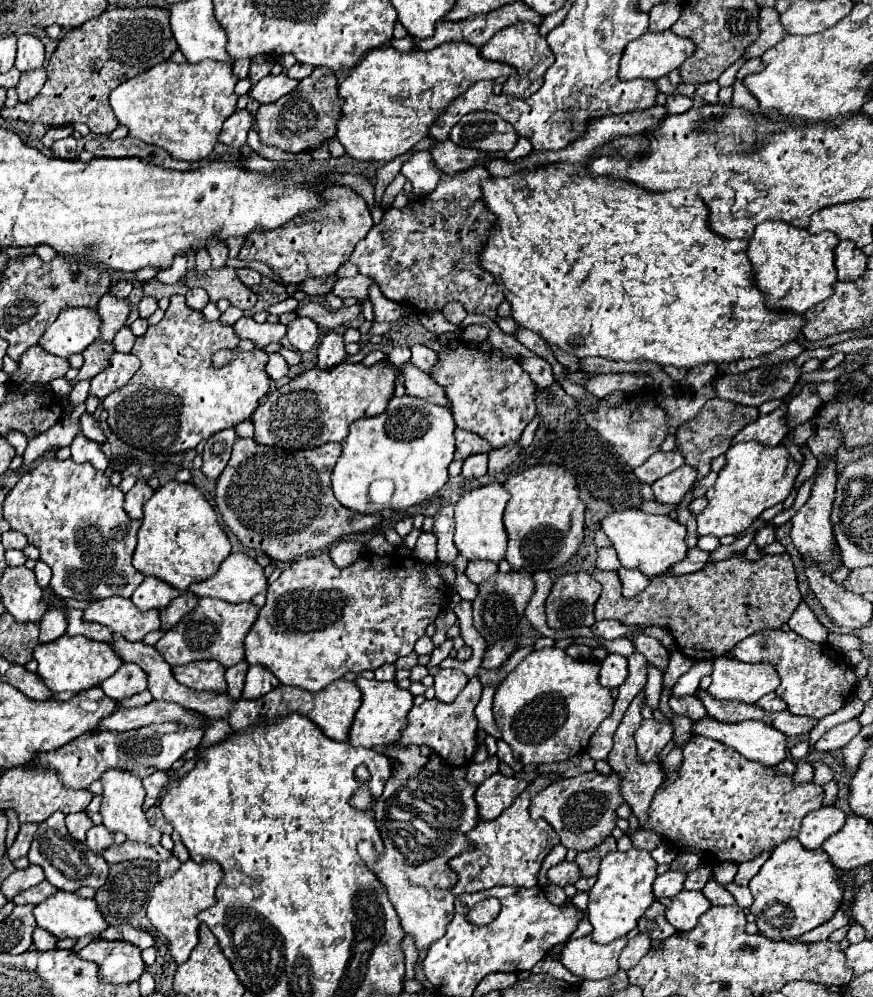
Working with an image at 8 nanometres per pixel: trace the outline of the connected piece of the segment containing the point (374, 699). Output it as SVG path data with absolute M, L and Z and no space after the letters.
M356 678L356 686L362 692L362 704L354 716L348 742L352 746L362 746L362 748L376 748L376 746L386 746L392 748L392 744L402 746L402 730L408 726L406 716L412 708L412 694L408 690L402 690L396 686L396 682L378 682L378 680L366 680L366 678Z

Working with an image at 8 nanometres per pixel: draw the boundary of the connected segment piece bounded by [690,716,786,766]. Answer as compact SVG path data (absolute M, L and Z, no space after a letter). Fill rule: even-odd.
M706 716L706 718L700 718L700 720L692 722L690 734L692 736L698 734L698 736L718 740L726 746L732 746L746 760L756 760L756 762L762 762L766 766L776 766L786 758L786 736L782 732L774 730L774 726L768 726L760 720L744 720L744 722L736 722L736 724L724 724L724 722L718 722L718 720Z

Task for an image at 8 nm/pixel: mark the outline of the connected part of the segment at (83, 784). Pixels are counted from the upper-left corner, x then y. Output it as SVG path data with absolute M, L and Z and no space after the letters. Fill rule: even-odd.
M162 722L162 724L150 724L136 730L126 730L126 732L84 734L84 738L70 742L68 746L64 746L64 750L58 750L56 754L38 754L36 758L40 760L42 766L56 768L66 786L80 790L80 788L88 788L108 768L128 770L140 778L146 778L154 770L170 770L170 766L184 752L198 748L202 736L204 736L204 728L200 726Z

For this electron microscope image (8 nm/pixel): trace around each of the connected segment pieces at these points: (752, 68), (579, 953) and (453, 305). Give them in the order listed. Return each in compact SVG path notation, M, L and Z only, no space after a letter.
M748 60L748 62L744 62L744 66L738 70L738 80L744 80L748 74L752 74L752 72L760 72L762 70L762 62L760 60Z
M592 936L568 940L560 952L560 962L586 980L602 980L618 972L618 956L626 946L626 936L612 940L610 944L596 944Z
M450 302L448 306L444 306L442 314L446 316L448 322L452 322L452 324L460 324L460 322L466 318L468 312L464 310L464 306L462 306L460 302Z

